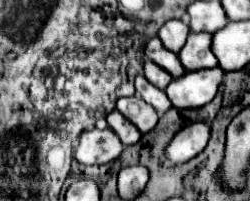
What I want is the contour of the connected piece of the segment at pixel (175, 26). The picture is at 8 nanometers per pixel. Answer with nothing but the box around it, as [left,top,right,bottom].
[159,19,189,53]

